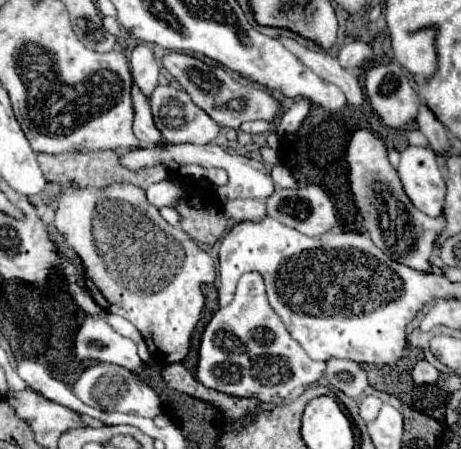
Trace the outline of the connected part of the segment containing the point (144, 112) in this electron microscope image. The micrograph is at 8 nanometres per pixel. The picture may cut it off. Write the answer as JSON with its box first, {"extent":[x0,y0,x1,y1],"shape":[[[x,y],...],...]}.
{"extent":[131,83,161,145],"shape":[[[135,83],[131,87],[131,97],[133,97],[133,111],[135,111],[135,119],[133,119],[135,137],[141,141],[141,145],[157,145],[161,141],[161,135],[153,125],[151,109],[147,107],[147,97]]]}

